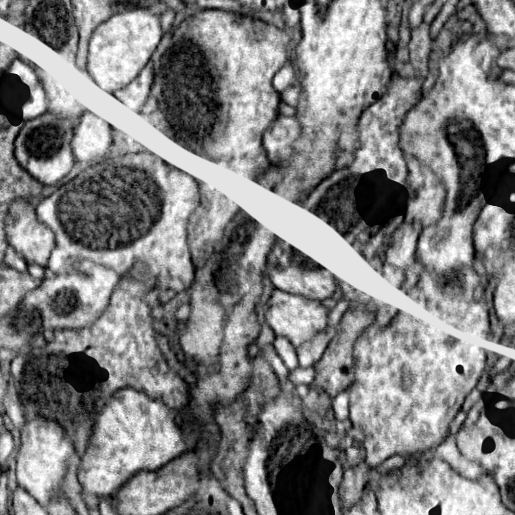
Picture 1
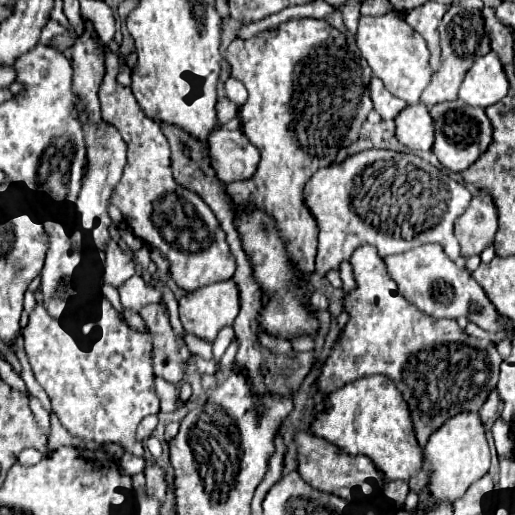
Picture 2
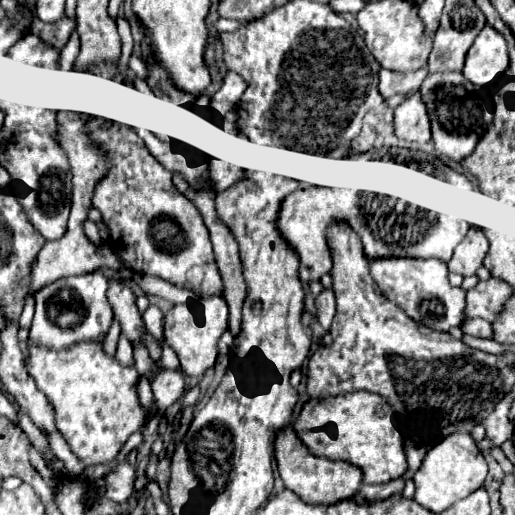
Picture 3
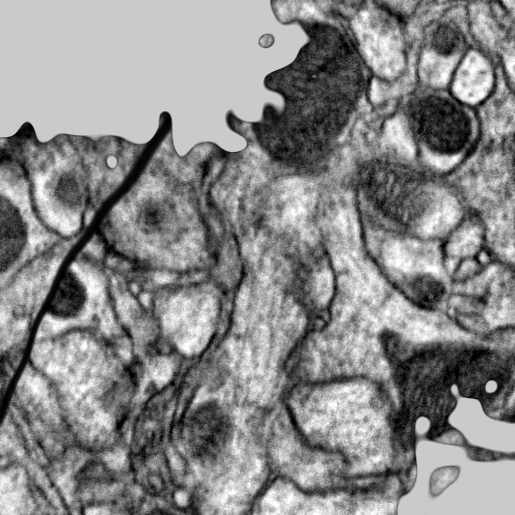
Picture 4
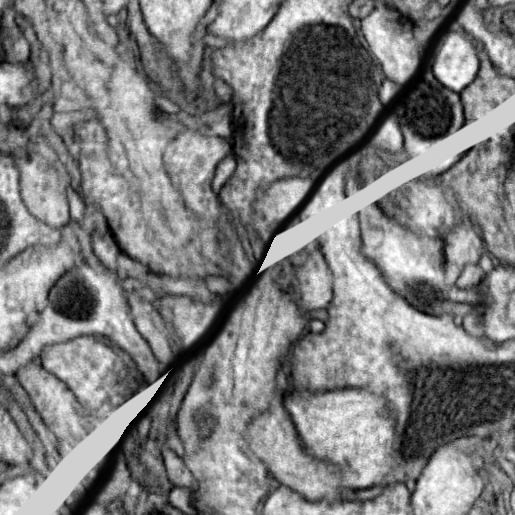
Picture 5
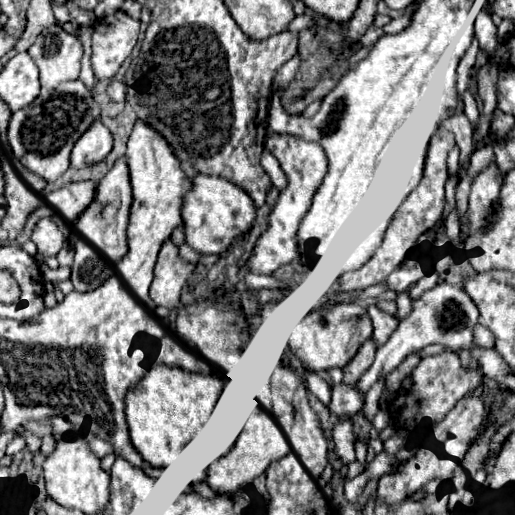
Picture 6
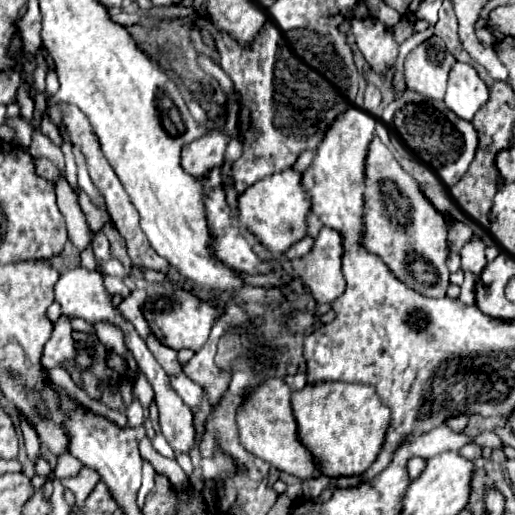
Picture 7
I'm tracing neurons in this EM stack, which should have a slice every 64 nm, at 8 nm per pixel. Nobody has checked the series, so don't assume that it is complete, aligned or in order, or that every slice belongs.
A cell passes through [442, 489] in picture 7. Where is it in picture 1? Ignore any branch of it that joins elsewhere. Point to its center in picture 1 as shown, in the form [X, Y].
[39, 464]

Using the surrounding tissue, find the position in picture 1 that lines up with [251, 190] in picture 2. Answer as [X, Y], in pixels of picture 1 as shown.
[270, 176]

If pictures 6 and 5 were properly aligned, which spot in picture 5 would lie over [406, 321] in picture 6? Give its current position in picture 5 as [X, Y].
[119, 310]

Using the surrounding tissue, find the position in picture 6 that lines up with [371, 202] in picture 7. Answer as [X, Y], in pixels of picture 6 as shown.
[129, 210]

